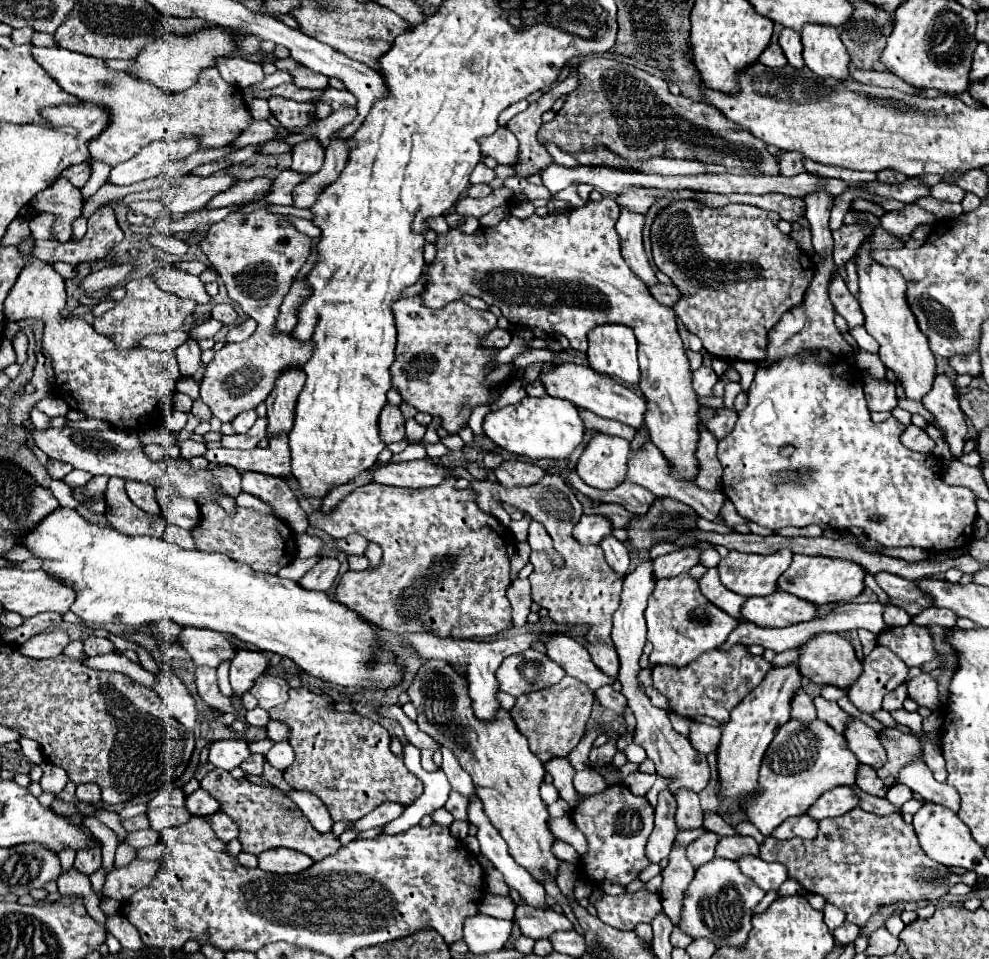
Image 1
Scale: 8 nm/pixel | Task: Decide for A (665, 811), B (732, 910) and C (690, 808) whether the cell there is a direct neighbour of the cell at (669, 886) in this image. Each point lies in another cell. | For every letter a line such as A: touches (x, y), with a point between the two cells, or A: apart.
A: touches (672, 844)
B: touches (683, 896)
C: touches (690, 829)

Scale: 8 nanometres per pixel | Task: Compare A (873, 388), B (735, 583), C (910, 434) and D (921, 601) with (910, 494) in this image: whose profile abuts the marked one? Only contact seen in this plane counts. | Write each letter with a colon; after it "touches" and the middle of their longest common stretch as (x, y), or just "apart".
A: touches (864, 395)
B: apart
C: touches (910, 448)
D: apart

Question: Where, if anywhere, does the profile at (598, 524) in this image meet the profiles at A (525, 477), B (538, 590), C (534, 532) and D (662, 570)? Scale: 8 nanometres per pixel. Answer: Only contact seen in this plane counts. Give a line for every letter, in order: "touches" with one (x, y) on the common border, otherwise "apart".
A: apart
B: touches (578, 540)
C: apart
D: apart

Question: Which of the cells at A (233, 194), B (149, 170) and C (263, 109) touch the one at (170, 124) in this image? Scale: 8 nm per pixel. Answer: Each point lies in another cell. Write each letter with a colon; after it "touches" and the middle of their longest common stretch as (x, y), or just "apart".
A: apart
B: touches (158, 140)
C: touches (249, 112)

